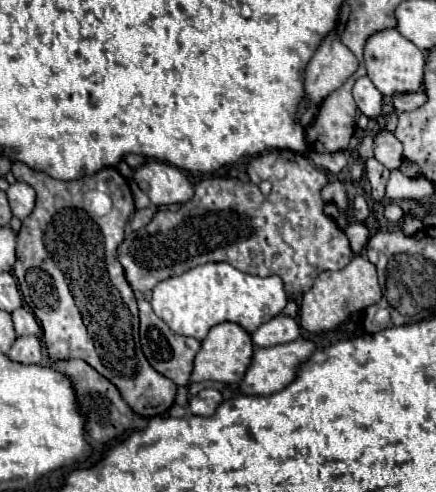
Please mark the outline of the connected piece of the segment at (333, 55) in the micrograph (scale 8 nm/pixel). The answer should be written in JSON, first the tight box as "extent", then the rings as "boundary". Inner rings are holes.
{"extent":[305,30,357,104],"boundary":[[[331,30],[305,70],[305,92],[313,104],[337,90],[357,70],[357,58]]]}

